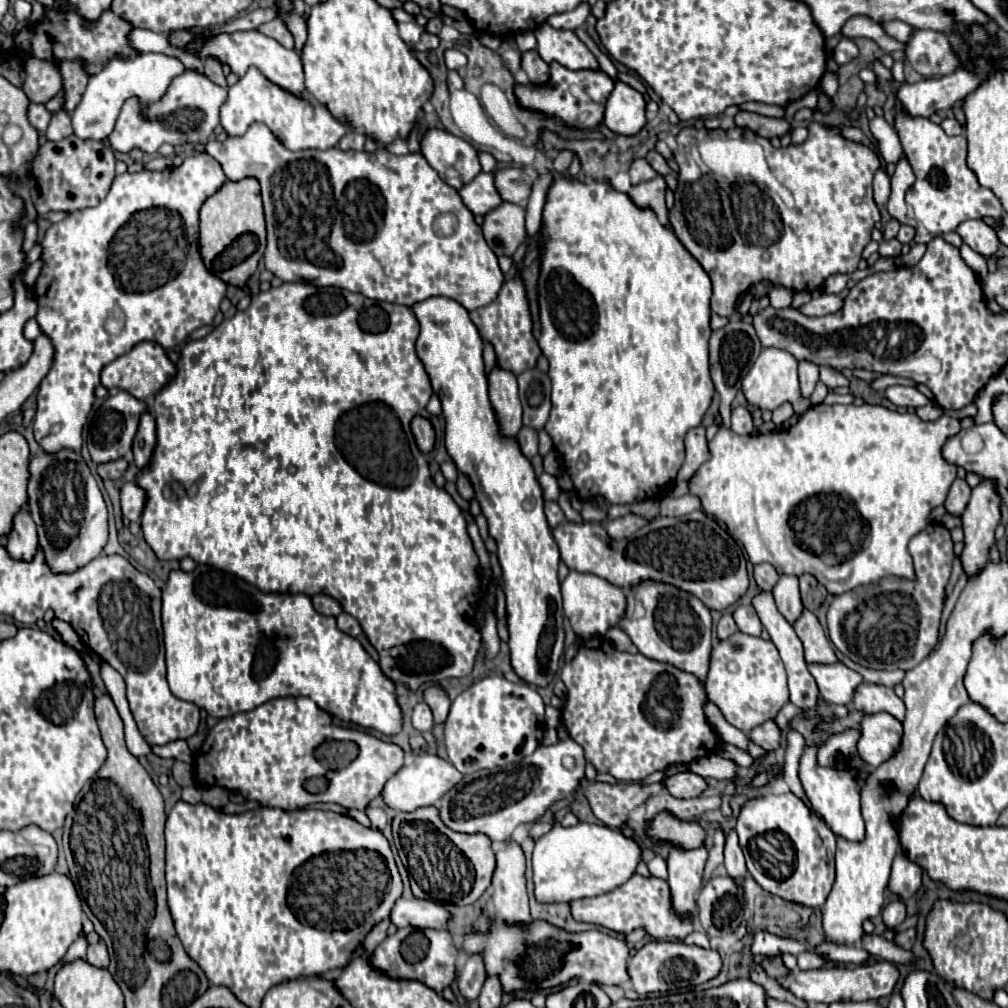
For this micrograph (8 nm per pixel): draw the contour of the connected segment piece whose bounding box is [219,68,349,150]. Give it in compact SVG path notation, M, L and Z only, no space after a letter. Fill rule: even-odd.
M257 68L247 70L247 74L229 88L227 100L221 104L219 116L221 126L229 136L243 136L251 124L261 122L287 150L327 150L337 146L341 136L349 130L345 124L335 120L325 106L313 106L311 100L301 100L299 96L285 92L283 88L269 82Z

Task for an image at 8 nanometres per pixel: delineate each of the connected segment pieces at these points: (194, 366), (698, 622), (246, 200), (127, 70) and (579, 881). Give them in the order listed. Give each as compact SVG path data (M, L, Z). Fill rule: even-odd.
M285 282L279 288L259 292L251 298L245 312L237 312L205 338L189 340L183 346L181 358L175 364L175 376L153 398L157 444L149 464L139 470L135 480L147 494L141 514L141 532L159 560L181 560L191 556L195 562L231 572L263 592L333 596L347 614L361 622L365 636L379 652L383 674L397 684L407 684L411 690L417 690L423 684L467 676L481 650L481 632L465 620L465 614L473 614L475 602L481 598L481 582L475 572L479 558L467 534L467 520L455 500L435 486L427 460L417 450L409 428L411 418L427 406L433 394L429 376L415 352L417 334L419 322L415 322L415 314L411 314L409 306L377 302L349 290ZM307 304L313 306L313 312L305 308Z
M643 582L639 586L627 588L625 594L627 612L619 622L619 628L631 636L639 652L651 660L665 662L693 674L701 686L705 686L711 658L711 612L707 606L703 606L703 602L699 602L695 596L661 582Z
M243 178L239 182L227 180L215 194L211 194L201 206L201 256L205 266L223 282L243 288L247 278L255 272L265 252L265 216L259 194L259 182L255 178ZM245 236L251 236L251 246L243 248Z
M141 54L131 60L113 56L101 72L89 78L85 94L75 112L71 114L75 136L83 140L105 140L107 134L111 134L115 118L119 116L119 110L127 98L139 96L143 98L143 102L155 102L155 98L161 98L165 94L167 86L171 84L171 78L181 74L183 70L185 66L179 60L169 58L165 54Z
M585 822L571 828L555 824L535 842L533 848L533 894L537 902L547 904L601 896L627 882L639 862L641 848L635 840L625 838L619 830Z

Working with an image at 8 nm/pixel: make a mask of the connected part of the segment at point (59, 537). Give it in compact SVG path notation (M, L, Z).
M73 450L31 458L29 472L29 512L37 524L45 562L53 574L77 572L97 558L107 544L107 506L97 480L81 454L75 454Z

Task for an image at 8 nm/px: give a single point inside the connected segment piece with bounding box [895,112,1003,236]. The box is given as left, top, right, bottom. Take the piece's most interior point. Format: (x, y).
(946, 193)

